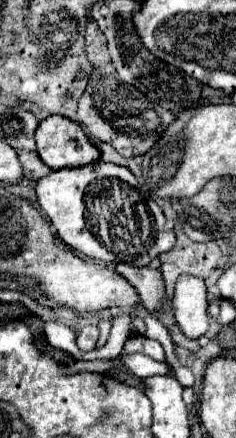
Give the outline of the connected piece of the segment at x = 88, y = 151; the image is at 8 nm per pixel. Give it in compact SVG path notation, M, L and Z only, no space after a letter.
M51 115L39 123L35 141L37 155L53 171L83 167L101 159L99 149L87 139L81 125L61 115Z

